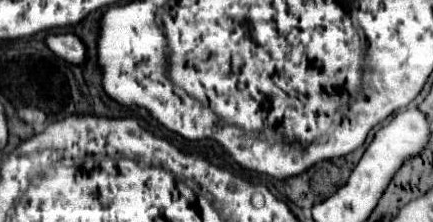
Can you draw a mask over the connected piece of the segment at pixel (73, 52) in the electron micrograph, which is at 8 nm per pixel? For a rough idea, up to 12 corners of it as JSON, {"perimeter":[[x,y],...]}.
{"perimeter":[[71,33],[49,35],[47,45],[57,57],[81,65],[85,43]]}

